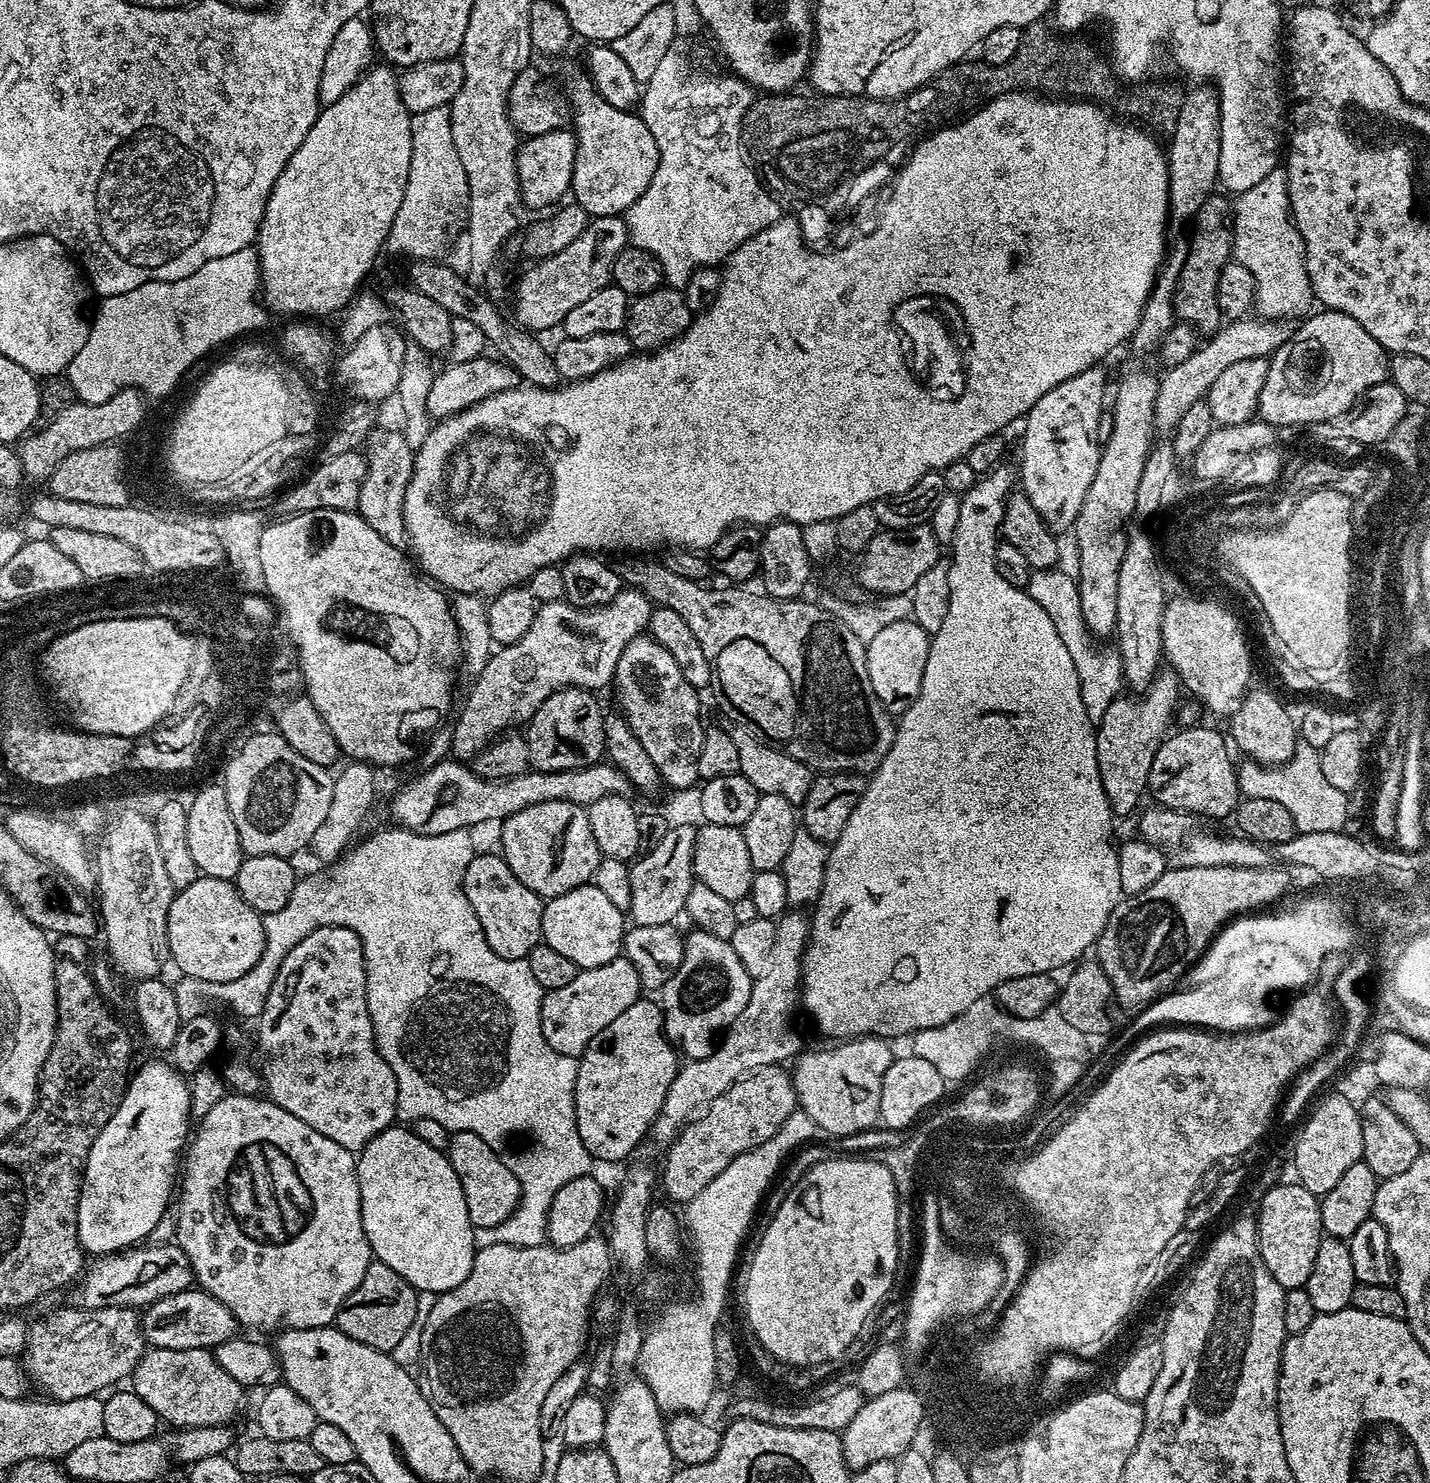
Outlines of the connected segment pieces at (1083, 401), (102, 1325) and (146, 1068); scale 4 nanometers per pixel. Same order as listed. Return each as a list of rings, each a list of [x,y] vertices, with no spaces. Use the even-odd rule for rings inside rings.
[[[1100,366],[1087,368],[1078,374],[1074,374],[1070,378],[1066,378],[1066,382],[1058,382],[1058,386],[1054,386],[1054,390],[1042,394],[1042,398],[1038,398],[1038,402],[1034,402],[1034,406],[1022,420],[1022,425],[1024,424],[1024,437],[1020,440],[1020,472],[1018,468],[1018,480],[1019,483],[1020,480],[1024,483],[1022,485],[1022,491],[1024,495],[1030,498],[1034,510],[1038,512],[1044,525],[1057,534],[1063,534],[1067,528],[1069,531],[1075,525],[1076,519],[1078,518],[1078,510],[1082,510],[1082,502],[1086,502],[1086,490],[1090,490],[1090,482],[1094,482],[1094,470],[1098,470],[1101,445],[1096,441],[1096,431],[1098,430],[1098,418],[1100,417],[1102,409],[1105,407],[1104,387],[1108,384],[1108,376],[1102,369],[1103,367]]]
[[[67,1306],[67,1307],[68,1308],[60,1308],[57,1310],[57,1312],[50,1313],[49,1316],[45,1318],[45,1320],[40,1320],[37,1322],[37,1324],[33,1323],[31,1327],[29,1327],[28,1344],[27,1346],[24,1347],[24,1355],[22,1357],[24,1371],[27,1372],[29,1381],[31,1381],[31,1383],[35,1385],[35,1387],[37,1384],[37,1386],[40,1387],[41,1390],[45,1392],[45,1393],[44,1392],[41,1392],[41,1393],[43,1393],[45,1397],[51,1398],[53,1401],[70,1400],[70,1399],[86,1398],[87,1396],[95,1396],[97,1394],[103,1393],[102,1392],[103,1388],[109,1387],[108,1389],[111,1389],[113,1386],[116,1386],[116,1385],[111,1386],[111,1384],[116,1384],[119,1382],[119,1380],[127,1381],[129,1377],[131,1377],[133,1370],[136,1368],[136,1363],[139,1362],[142,1357],[144,1357],[144,1354],[146,1351],[146,1341],[144,1339],[144,1329],[142,1327],[142,1320],[141,1320],[141,1317],[138,1315],[137,1309],[119,1308],[118,1306],[110,1306],[109,1308],[77,1308],[75,1306]]]
[[[152,1060],[138,1068],[131,1073],[118,1110],[114,1110],[110,1122],[102,1126],[102,1134],[98,1134],[88,1161],[84,1163],[84,1184],[80,1187],[78,1202],[78,1238],[85,1253],[93,1257],[123,1252],[151,1237],[154,1226],[158,1226],[165,1212],[169,1211],[171,1204],[168,1203],[171,1200],[173,1203],[182,1153],[190,1136],[189,1081],[165,1061],[163,1064],[160,1060]]]

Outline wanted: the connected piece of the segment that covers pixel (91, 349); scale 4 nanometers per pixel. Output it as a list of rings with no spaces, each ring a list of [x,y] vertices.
[[[249,246],[238,250],[238,254],[226,254],[226,258],[206,262],[206,266],[186,278],[151,280],[134,290],[126,290],[126,294],[103,297],[99,301],[100,309],[97,312],[95,309],[91,317],[86,346],[74,354],[66,369],[75,399],[82,404],[101,404],[123,388],[139,388],[148,398],[170,395],[195,360],[243,332],[258,331],[267,322],[270,312],[258,299],[259,287],[260,262],[255,247]]]

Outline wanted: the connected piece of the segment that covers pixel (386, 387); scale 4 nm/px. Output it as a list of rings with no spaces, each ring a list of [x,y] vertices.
[[[392,322],[375,324],[358,338],[348,349],[348,353],[339,357],[334,368],[335,379],[349,392],[349,397],[369,402],[381,402],[389,396],[395,397],[398,378],[402,376],[402,358],[406,347],[406,336]]]

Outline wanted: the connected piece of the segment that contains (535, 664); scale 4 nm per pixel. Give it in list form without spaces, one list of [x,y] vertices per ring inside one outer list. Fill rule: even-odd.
[[[635,590],[620,591],[608,604],[597,608],[575,608],[563,599],[539,605],[534,622],[523,638],[513,644],[497,647],[489,656],[484,669],[474,677],[473,684],[476,685],[469,690],[468,701],[465,702],[456,725],[451,725],[450,728],[451,755],[461,762],[472,762],[488,744],[496,740],[498,734],[527,725],[538,706],[542,706],[542,702],[546,702],[546,698],[558,690],[570,687],[589,690],[608,688],[613,683],[615,667],[618,666],[622,650],[631,639],[647,629],[653,607],[648,597]]]

